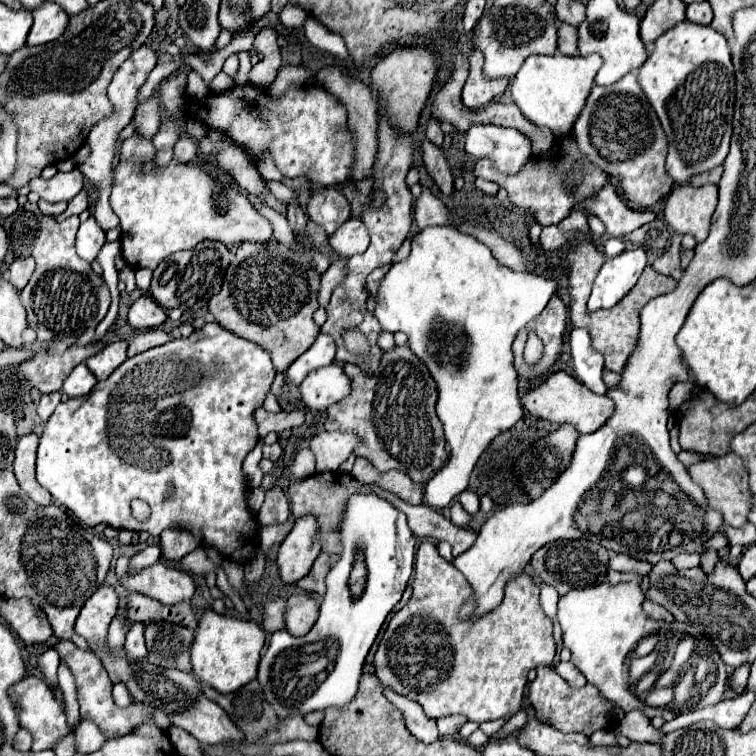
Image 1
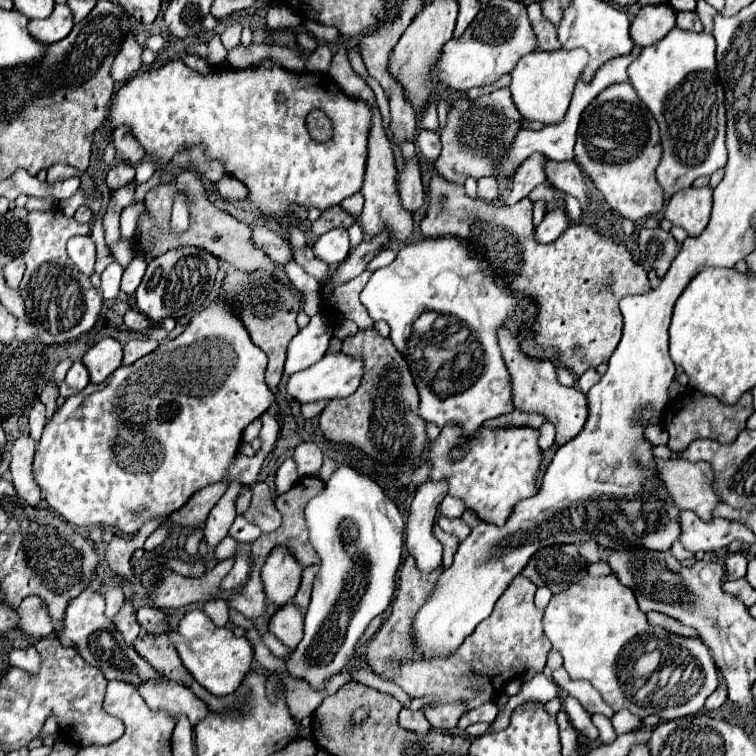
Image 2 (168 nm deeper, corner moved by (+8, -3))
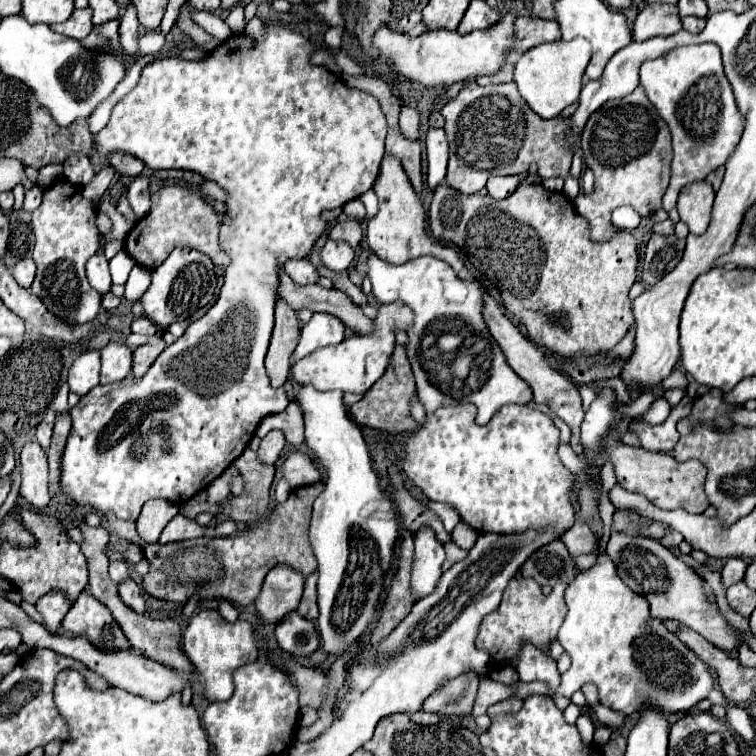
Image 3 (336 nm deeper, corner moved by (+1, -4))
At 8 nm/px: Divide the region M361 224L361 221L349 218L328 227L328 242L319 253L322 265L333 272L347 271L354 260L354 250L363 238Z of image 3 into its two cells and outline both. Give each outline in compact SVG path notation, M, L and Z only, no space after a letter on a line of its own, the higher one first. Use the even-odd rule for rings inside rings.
M351 218L343 220L343 222L337 222L332 227L328 227L330 231L328 234L329 240L345 241L356 249L363 238L361 224L361 221Z
M327 240L320 251L321 264L333 272L347 271L354 260L354 247L345 241Z

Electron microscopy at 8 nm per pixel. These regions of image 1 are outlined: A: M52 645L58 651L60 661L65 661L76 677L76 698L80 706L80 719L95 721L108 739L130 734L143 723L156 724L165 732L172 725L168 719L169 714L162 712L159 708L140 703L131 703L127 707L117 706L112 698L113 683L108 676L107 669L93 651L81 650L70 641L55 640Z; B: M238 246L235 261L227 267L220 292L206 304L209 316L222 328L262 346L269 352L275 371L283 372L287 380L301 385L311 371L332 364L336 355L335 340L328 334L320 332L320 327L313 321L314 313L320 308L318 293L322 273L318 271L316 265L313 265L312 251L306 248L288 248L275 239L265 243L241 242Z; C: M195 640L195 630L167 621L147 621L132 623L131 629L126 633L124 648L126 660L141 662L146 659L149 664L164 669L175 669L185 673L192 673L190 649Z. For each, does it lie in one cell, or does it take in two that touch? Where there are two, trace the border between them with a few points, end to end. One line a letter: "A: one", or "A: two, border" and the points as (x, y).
A: one
B: two, border (320, 332), (312, 343), (284, 370), (284, 373)
C: two, border (143, 623), (143, 638), (147, 650), (146, 658)

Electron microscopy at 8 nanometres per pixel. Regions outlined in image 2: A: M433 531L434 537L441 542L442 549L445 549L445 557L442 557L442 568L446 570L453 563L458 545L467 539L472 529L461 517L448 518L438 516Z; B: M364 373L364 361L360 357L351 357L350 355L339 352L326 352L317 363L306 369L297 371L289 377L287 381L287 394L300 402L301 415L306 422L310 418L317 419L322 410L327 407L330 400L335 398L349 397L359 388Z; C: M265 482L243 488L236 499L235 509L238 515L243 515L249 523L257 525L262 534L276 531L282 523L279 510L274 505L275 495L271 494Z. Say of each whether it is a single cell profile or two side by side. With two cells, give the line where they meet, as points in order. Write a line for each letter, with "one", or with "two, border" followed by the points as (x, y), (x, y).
A: two, border (436, 524), (448, 533), (459, 542)
B: two, border (329, 400), (321, 398), (302, 404)
C: two, border (250, 487), (249, 489), (252, 492), (250, 503), (243, 514)

